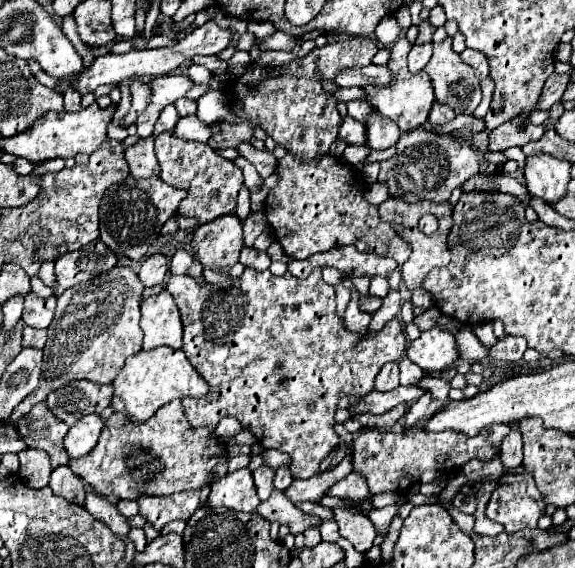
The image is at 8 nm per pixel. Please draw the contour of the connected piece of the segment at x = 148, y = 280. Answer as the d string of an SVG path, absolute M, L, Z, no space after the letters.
M156 253L156 255L150 255L150 257L146 257L142 261L142 267L140 267L138 277L140 277L140 281L142 281L144 287L156 287L156 285L164 283L166 271L168 271L166 257Z

